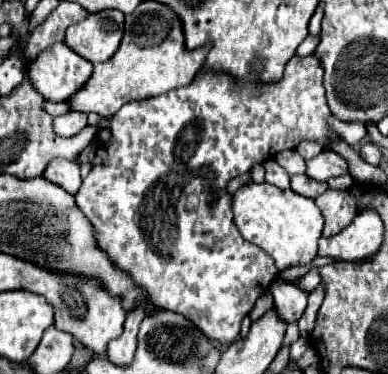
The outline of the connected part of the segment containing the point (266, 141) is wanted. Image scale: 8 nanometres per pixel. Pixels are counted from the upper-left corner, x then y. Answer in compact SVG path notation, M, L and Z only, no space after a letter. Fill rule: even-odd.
M294 56L288 64L286 64L286 72L282 76L280 82L276 84L266 84L260 88L258 92L252 92L254 84L252 82L236 82L226 74L210 74L210 72L198 72L198 76L194 78L192 84L182 86L182 88L174 88L162 96L154 96L154 98L146 98L146 100L134 100L124 104L114 116L112 116L112 140L106 142L104 146L100 144L96 150L96 156L92 160L92 170L90 174L82 180L82 186L76 194L76 204L80 206L80 210L86 214L86 218L94 224L94 228L98 230L98 244L108 252L108 256L116 262L118 268L122 268L124 272L128 272L140 286L144 286L150 292L152 302L158 308L164 310L172 310L178 312L182 316L186 316L194 326L198 326L200 332L204 332L204 336L208 336L214 342L220 344L230 344L238 340L240 334L240 324L242 320L250 314L250 310L254 308L254 302L258 300L260 294L264 294L270 288L270 282L278 278L278 270L274 260L262 252L258 246L246 242L240 234L240 230L236 228L234 220L232 220L232 194L228 194L226 186L232 178L236 178L238 174L248 172L254 164L260 164L262 160L268 160L270 156L276 156L282 150L292 150L298 146L300 140L314 140L322 146L328 146L330 138L338 138L336 132L332 132L328 128L328 118L332 116L328 104L326 104L326 96L324 96L324 86L322 86L322 66L318 62L318 58L306 56L306 58L298 58Z

